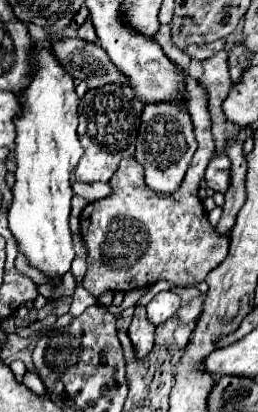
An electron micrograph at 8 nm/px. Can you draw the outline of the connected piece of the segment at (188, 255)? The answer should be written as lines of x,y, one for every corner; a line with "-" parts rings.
187,76
187,112
193,118
199,148
189,164
185,182
173,194
157,194
145,186
141,164
129,156
121,160
117,172
109,180
113,192
101,200
89,202
81,216
81,236
87,248
87,274
83,288
99,298
103,292
127,292
167,280
173,286
189,288
205,280
229,254
229,236
221,236
209,224
207,212
197,196
205,166
215,152
211,138
211,120
207,110
207,92
201,82

